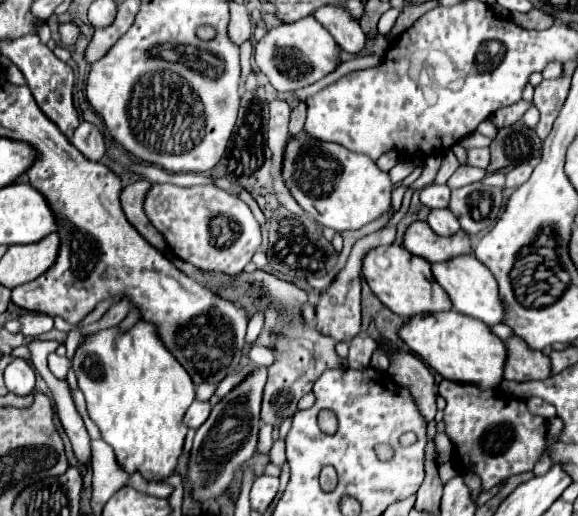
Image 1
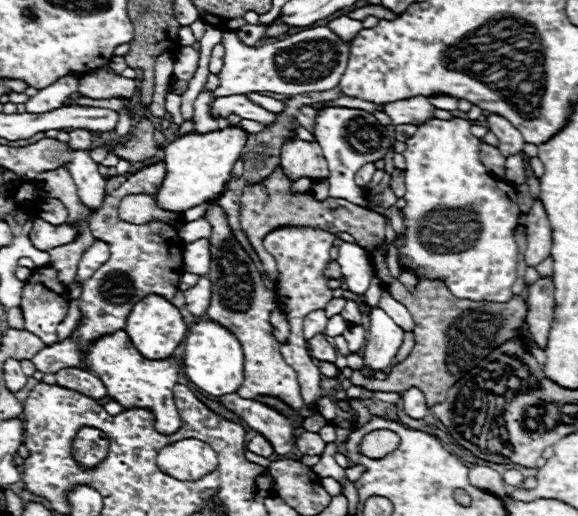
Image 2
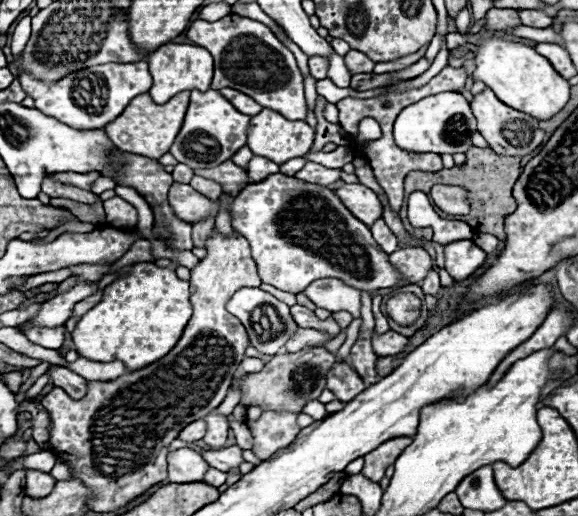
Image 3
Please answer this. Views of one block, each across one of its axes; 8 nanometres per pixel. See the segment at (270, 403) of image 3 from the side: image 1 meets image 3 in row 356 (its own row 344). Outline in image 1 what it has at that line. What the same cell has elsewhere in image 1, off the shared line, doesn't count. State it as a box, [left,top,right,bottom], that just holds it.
[216,270,346,424]

